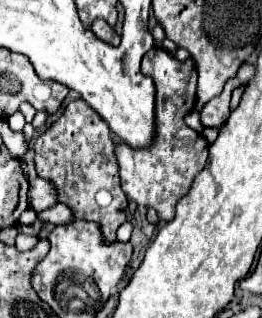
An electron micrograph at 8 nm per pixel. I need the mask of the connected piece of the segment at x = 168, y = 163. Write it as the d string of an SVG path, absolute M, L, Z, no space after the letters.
M153 47L141 61L141 73L155 81L157 137L155 147L149 149L131 149L125 143L117 143L115 155L119 161L121 187L137 205L153 207L161 221L169 221L175 217L177 203L189 193L195 175L205 167L209 157L207 139L185 125L185 115L197 105L197 67L191 57L179 61L163 47Z

